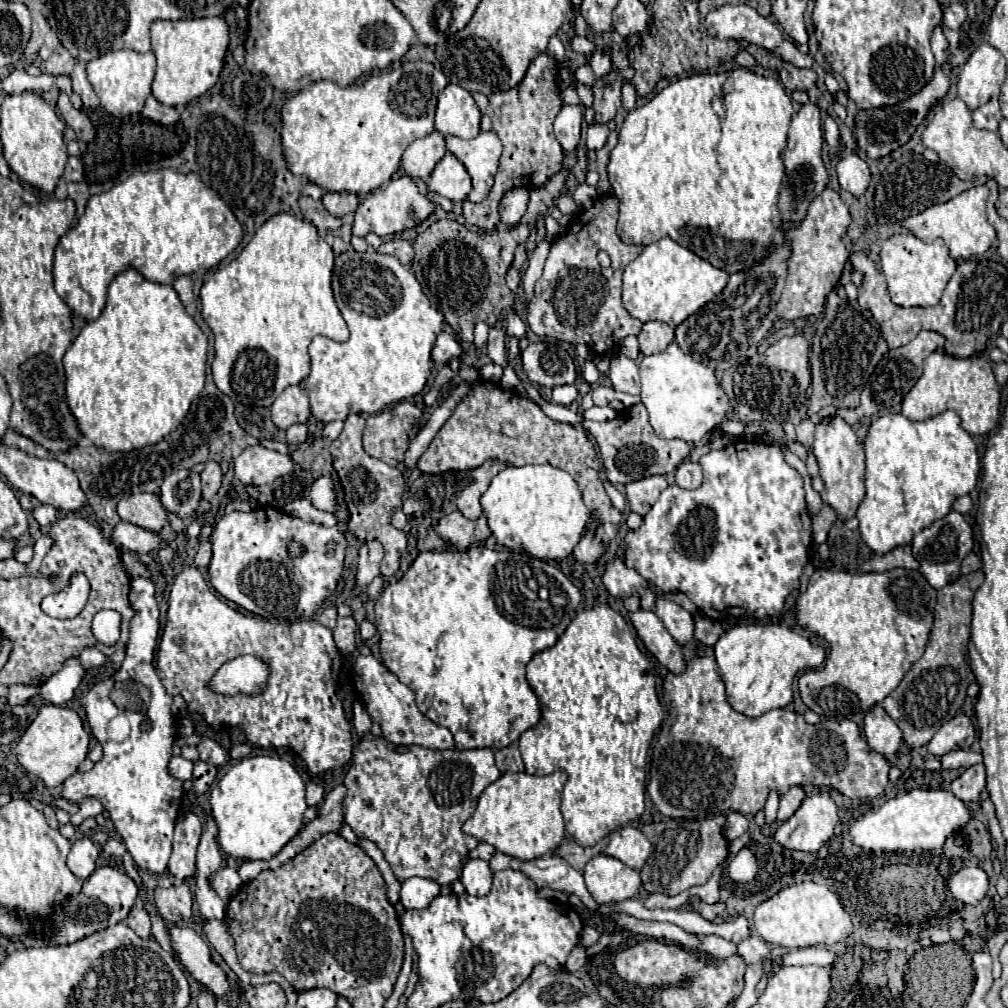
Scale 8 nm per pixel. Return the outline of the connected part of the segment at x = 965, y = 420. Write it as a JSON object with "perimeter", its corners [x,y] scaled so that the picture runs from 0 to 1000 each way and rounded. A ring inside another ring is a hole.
{"perimeter":[[[930,347],[918,355],[914,375],[894,399],[894,411],[902,417],[918,417],[938,407],[947,407],[953,415],[953,423],[961,431],[979,431],[989,423],[991,403],[993,391],[983,367],[983,359],[979,359],[975,353],[947,355],[936,347]]]}

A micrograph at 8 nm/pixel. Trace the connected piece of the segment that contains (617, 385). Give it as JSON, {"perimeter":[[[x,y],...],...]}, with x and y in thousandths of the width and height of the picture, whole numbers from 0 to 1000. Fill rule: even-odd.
{"perimeter":[[[610,351],[606,355],[604,377],[612,389],[634,391],[634,365],[626,355],[618,351]]]}

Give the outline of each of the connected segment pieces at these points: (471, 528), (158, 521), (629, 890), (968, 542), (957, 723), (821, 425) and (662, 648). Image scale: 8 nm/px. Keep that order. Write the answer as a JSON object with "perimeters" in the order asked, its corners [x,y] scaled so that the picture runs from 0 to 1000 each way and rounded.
{"perimeters":[[[[449,508],[449,510],[439,512],[434,518],[432,530],[436,534],[447,538],[455,546],[463,546],[467,538],[483,536],[487,528],[485,528],[481,512],[477,512],[473,516],[463,516],[461,512],[457,512],[457,508]]],[[[148,488],[120,494],[116,500],[116,510],[122,518],[130,518],[150,528],[158,528],[166,520],[166,506],[162,504],[158,492]]],[[[594,847],[580,859],[580,877],[584,887],[596,897],[610,897],[628,891],[636,881],[634,865],[616,853]]],[[[943,506],[938,514],[928,516],[924,522],[916,524],[908,534],[906,534],[906,552],[914,558],[914,567],[920,573],[920,577],[932,585],[938,579],[945,577],[951,573],[951,563],[953,556],[963,548],[965,544],[965,526],[963,520],[947,506]]],[[[949,708],[945,714],[941,714],[939,718],[936,718],[926,734],[922,734],[920,738],[920,746],[926,750],[938,750],[945,744],[961,744],[961,740],[967,736],[967,720],[965,714],[957,708]]],[[[834,413],[813,417],[809,421],[807,450],[813,458],[813,470],[818,478],[818,488],[814,490],[816,498],[824,500],[834,514],[848,512],[848,506],[858,490],[858,448],[856,440],[852,440],[848,433],[848,427]]],[[[634,603],[630,607],[624,607],[624,615],[628,617],[632,631],[638,635],[640,643],[664,663],[664,667],[678,667],[680,665],[680,653],[676,649],[676,641],[666,633],[666,629],[660,625],[658,617],[640,603]]]]}

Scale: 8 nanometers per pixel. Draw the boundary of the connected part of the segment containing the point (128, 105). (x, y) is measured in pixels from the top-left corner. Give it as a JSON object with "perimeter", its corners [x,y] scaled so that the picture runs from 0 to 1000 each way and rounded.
{"perimeter":[[[112,50],[96,60],[84,63],[88,81],[92,83],[100,105],[112,115],[130,115],[138,113],[144,97],[150,93],[150,83],[154,75],[154,54],[138,54],[134,50]]]}

